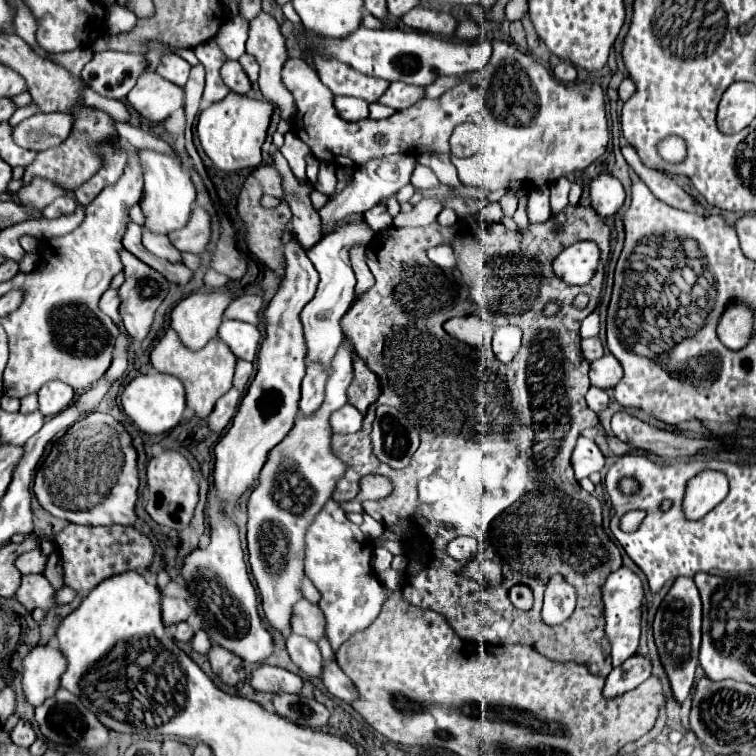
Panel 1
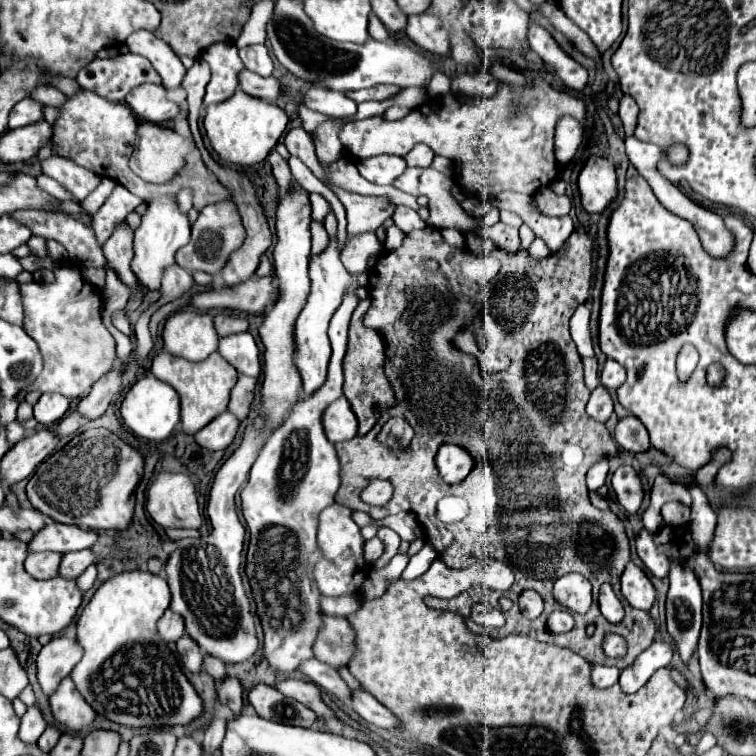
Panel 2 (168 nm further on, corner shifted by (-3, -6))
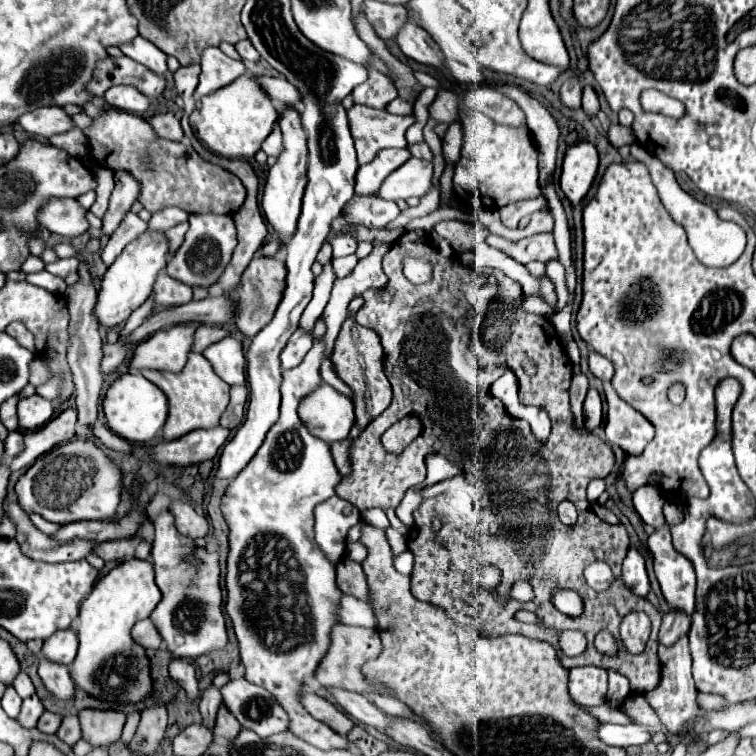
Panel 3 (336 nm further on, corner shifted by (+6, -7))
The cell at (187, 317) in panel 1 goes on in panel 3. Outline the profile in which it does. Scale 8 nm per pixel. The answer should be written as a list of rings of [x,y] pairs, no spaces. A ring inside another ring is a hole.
[[[178,324],[154,332],[150,338],[134,346],[130,358],[130,370],[162,370],[162,372],[182,372],[188,352],[192,348],[194,324]]]

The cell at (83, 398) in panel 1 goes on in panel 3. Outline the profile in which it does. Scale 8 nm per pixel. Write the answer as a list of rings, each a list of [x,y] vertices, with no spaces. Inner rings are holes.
[[[162,270],[158,274],[156,284],[154,284],[154,300],[158,304],[170,302],[170,306],[182,306],[182,304],[188,304],[192,300],[192,288],[166,276],[166,272]]]

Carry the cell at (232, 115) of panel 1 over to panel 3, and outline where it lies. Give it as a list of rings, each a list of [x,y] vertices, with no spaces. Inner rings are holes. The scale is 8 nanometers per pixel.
[[[244,74],[222,90],[216,90],[210,96],[202,98],[200,106],[202,122],[196,126],[200,140],[214,152],[226,158],[252,158],[264,138],[272,132],[274,122],[278,120],[278,112],[272,106],[270,96],[260,88],[256,76]]]

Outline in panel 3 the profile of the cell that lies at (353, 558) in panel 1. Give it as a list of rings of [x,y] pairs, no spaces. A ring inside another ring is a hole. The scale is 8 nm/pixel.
[[[332,496],[326,502],[318,504],[314,514],[316,514],[314,532],[318,546],[332,562],[340,562],[346,550],[348,530],[362,520],[360,510],[354,504],[342,500],[340,496]]]

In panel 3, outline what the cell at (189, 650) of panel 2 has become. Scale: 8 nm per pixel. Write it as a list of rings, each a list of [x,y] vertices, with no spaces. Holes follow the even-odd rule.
[[[174,658],[170,662],[170,676],[180,684],[180,688],[186,692],[186,696],[190,700],[196,700],[200,696],[200,688],[198,688],[198,680],[196,680],[196,670],[194,670],[192,662]]]

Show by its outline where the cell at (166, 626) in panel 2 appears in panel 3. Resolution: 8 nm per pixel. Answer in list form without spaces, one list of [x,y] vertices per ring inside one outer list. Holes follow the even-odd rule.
[[[140,620],[132,628],[132,640],[140,644],[146,650],[156,650],[162,644],[162,638],[158,636],[158,630],[150,624],[150,620]]]

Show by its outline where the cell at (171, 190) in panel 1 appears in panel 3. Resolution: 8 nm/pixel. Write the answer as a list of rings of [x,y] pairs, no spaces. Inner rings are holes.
[[[144,232],[136,240],[132,240],[102,278],[100,292],[94,304],[94,318],[98,326],[114,328],[126,322],[128,316],[152,294],[152,286],[156,282],[158,272],[166,266],[166,258],[168,258],[168,240],[164,232]]]

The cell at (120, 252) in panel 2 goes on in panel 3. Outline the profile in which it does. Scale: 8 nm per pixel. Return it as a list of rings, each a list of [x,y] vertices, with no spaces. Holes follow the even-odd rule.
[[[116,170],[114,172],[114,190],[110,196],[110,208],[104,216],[104,232],[110,236],[120,220],[124,218],[124,214],[130,210],[132,202],[140,196],[140,184],[136,182],[136,178],[130,172],[124,170]]]

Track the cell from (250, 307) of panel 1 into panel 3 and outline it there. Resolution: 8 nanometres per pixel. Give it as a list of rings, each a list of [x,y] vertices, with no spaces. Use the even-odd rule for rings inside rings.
[[[198,326],[194,332],[194,344],[192,344],[192,352],[204,352],[204,348],[208,348],[210,344],[222,340],[228,336],[228,330],[222,326]]]

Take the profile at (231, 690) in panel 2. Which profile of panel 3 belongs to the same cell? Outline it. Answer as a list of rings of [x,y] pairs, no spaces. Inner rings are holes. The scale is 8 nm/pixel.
[[[220,706],[218,716],[216,716],[216,726],[214,726],[214,736],[222,736],[228,742],[232,742],[240,730],[242,730],[242,726],[238,724],[238,720],[228,712],[228,708]]]

